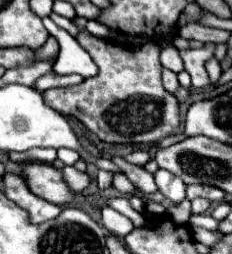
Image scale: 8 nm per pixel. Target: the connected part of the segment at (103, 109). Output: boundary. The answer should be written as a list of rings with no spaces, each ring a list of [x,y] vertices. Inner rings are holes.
[[[82,29],[78,43],[90,53],[90,57],[100,67],[100,71],[96,77],[90,77],[80,85],[44,91],[44,103],[48,107],[52,107],[54,111],[58,111],[62,115],[76,117],[104,143],[132,143],[132,145],[134,143],[156,143],[164,137],[176,135],[176,131],[180,127],[180,107],[176,105],[176,97],[162,87],[162,73],[160,73],[162,65],[158,61],[160,47],[156,43],[146,43],[146,45],[142,45],[142,49],[132,53],[130,49],[126,49],[122,45],[114,45],[114,43],[102,41],[102,39],[96,39],[86,29]]]

